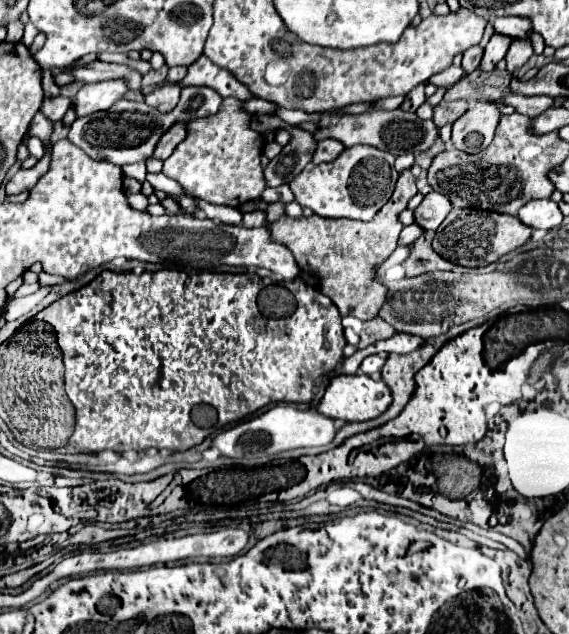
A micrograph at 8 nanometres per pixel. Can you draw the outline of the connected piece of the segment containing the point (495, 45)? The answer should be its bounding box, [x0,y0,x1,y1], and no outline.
[480,34,514,72]

